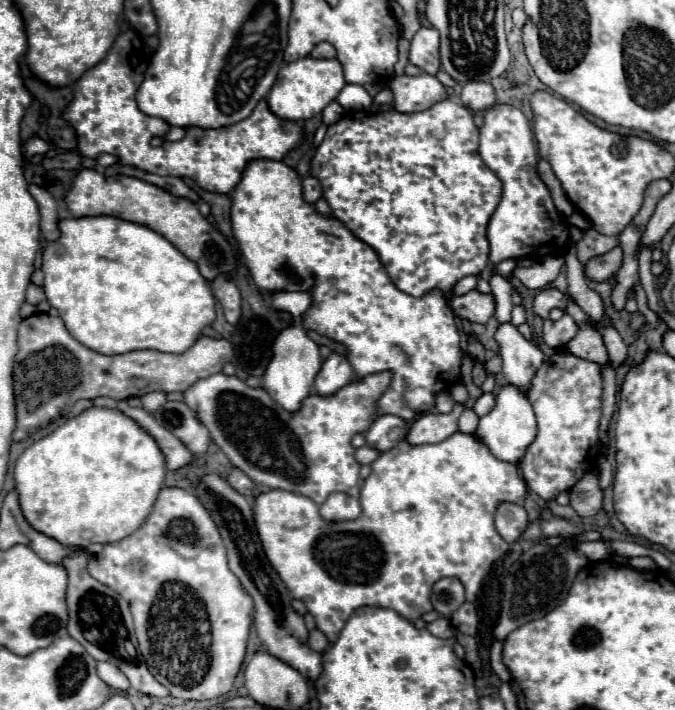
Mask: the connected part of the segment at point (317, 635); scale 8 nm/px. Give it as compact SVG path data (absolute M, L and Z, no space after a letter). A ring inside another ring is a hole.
M314 629L314 631L310 633L310 637L308 637L308 647L314 649L314 651L318 651L318 653L322 653L322 651L328 647L328 641L326 641L324 633L320 633L318 629Z

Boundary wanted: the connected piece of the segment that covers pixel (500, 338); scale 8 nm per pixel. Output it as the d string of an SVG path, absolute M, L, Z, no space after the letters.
M512 323L498 325L494 339L504 361L504 377L508 383L520 385L520 389L526 391L532 381L532 373L536 373L536 369L544 363L544 353L534 343L524 339Z

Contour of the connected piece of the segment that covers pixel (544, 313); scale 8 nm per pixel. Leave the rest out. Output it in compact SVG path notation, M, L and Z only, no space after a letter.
M548 287L548 289L542 289L536 297L534 297L534 307L532 307L532 311L538 315L538 317L542 317L542 319L548 319L548 315L550 315L550 311L552 309L566 309L568 307L568 297L562 293L562 291L558 291L558 289L554 289L554 287Z

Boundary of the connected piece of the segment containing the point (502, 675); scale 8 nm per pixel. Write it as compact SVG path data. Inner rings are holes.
M496 641L490 649L490 669L498 679L510 679L510 673L502 663L502 641Z

